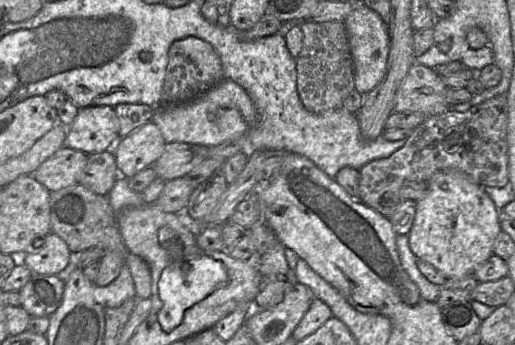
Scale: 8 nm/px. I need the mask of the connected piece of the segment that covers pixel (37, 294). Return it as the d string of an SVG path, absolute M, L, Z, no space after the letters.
M32 273L19 291L21 306L32 317L49 317L60 306L64 289L63 275Z

